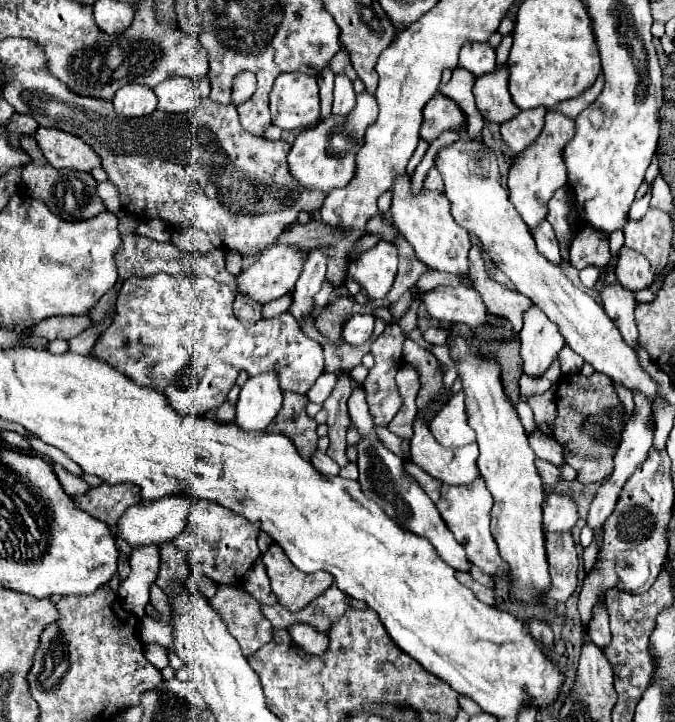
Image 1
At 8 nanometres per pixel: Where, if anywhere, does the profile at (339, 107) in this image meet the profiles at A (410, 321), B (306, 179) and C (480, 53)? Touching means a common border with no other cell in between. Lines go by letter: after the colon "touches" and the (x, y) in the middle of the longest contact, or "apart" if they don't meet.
A: apart
B: touches (350, 112)
C: apart

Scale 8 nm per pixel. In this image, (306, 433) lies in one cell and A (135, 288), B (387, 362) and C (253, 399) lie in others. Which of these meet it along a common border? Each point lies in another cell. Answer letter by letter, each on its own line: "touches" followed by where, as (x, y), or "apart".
A: touches (295, 392)
B: apart
C: touches (277, 413)

